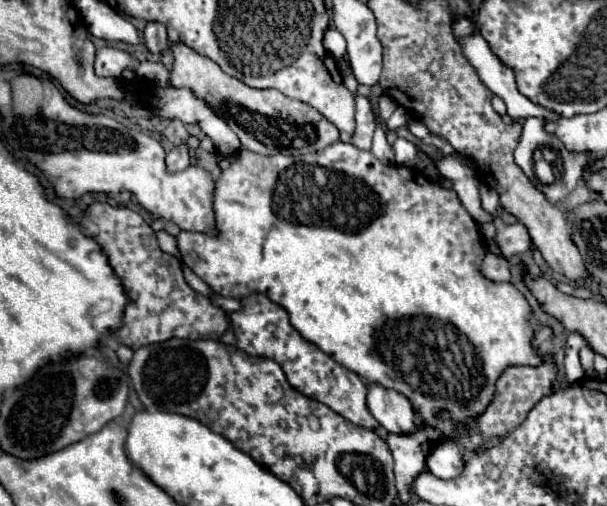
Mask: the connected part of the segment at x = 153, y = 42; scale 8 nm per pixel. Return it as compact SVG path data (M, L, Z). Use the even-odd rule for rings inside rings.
M150 21L144 29L144 41L152 53L162 53L168 47L166 27L160 21Z

